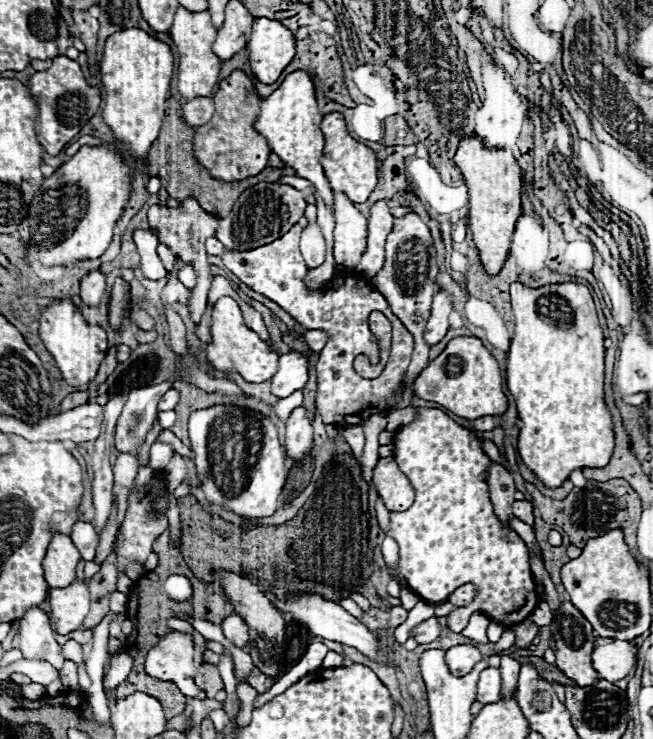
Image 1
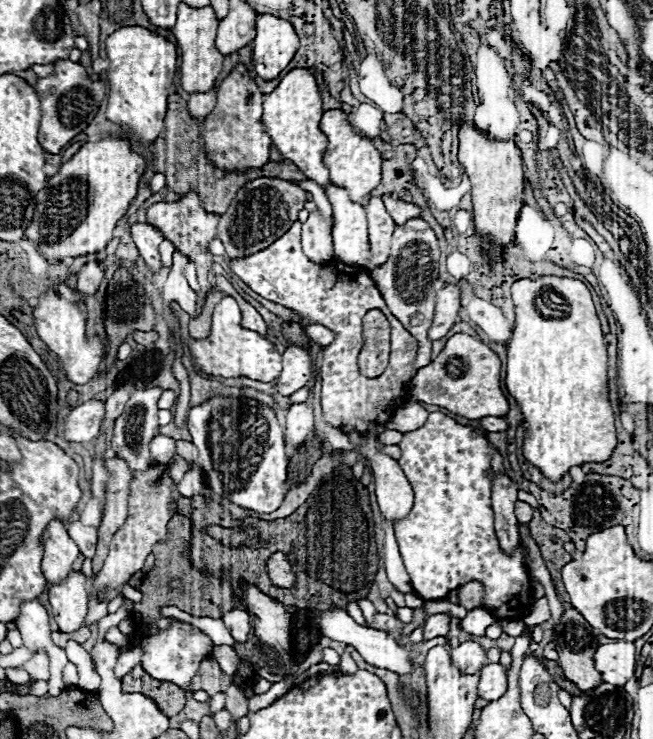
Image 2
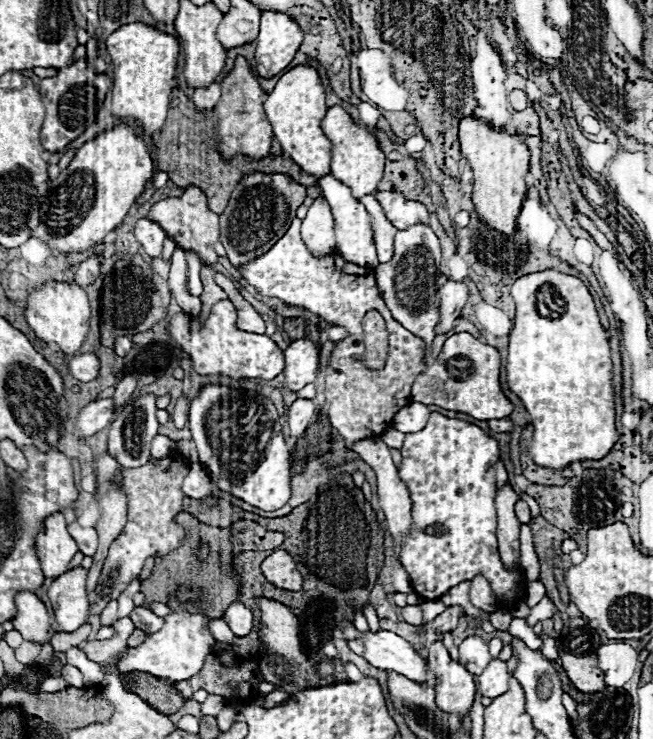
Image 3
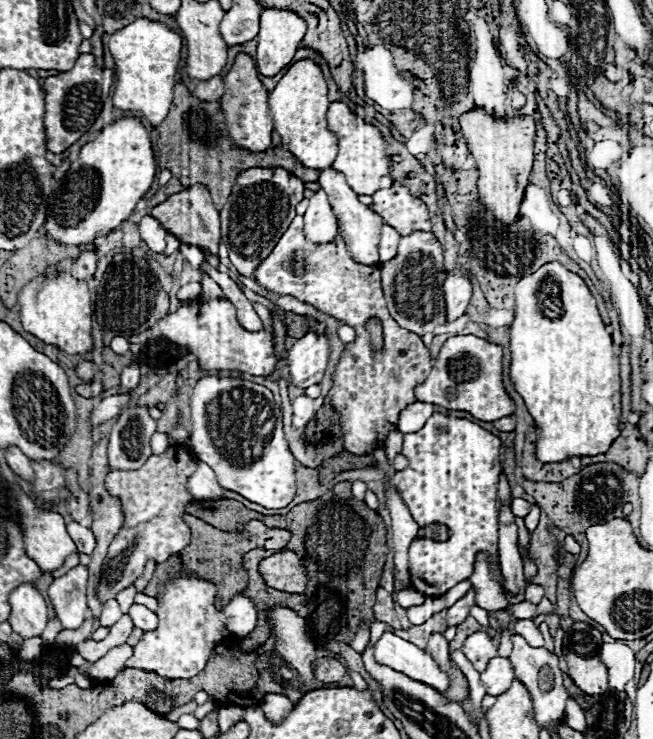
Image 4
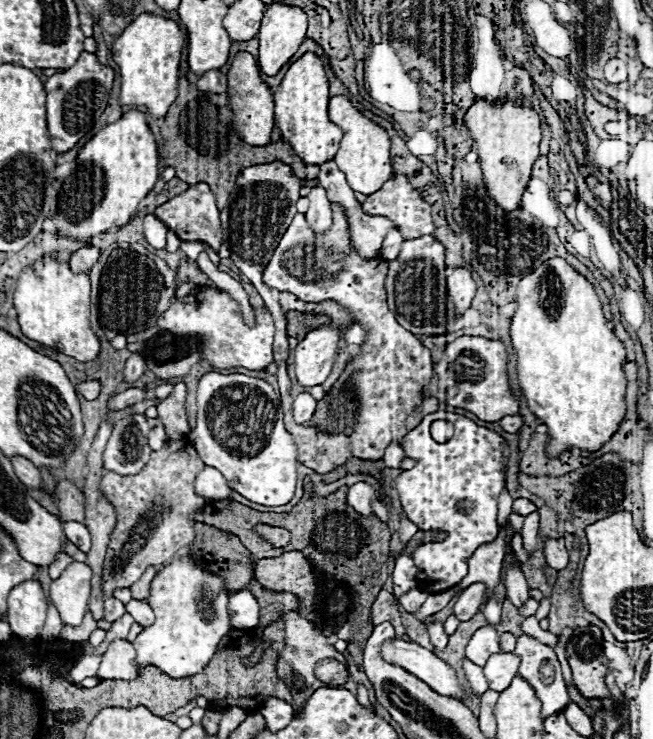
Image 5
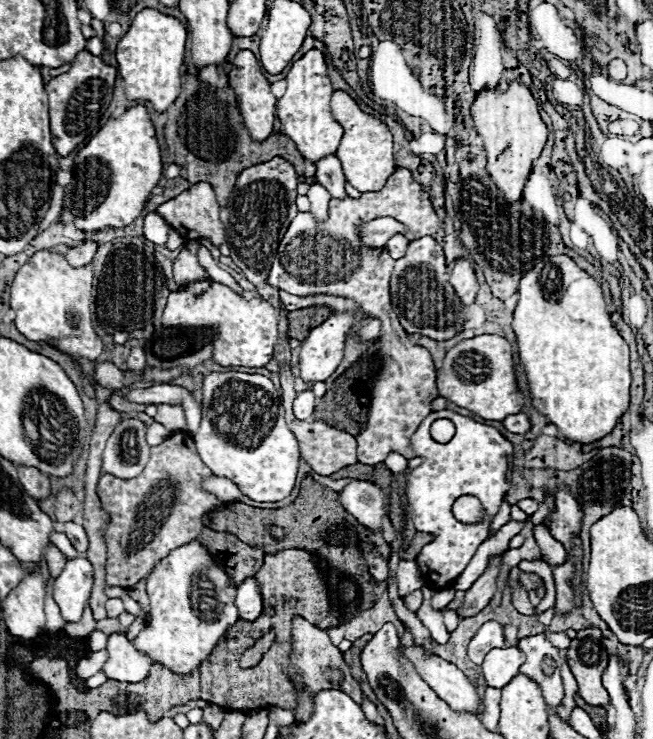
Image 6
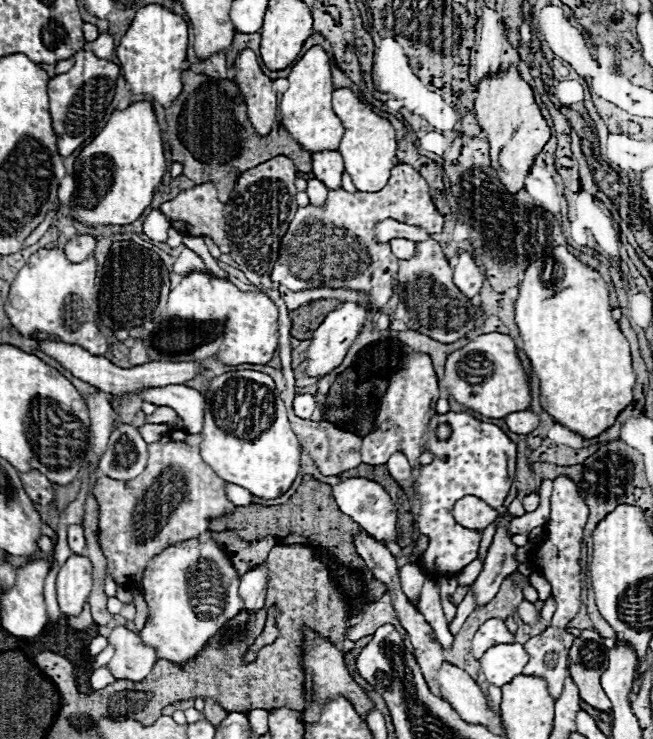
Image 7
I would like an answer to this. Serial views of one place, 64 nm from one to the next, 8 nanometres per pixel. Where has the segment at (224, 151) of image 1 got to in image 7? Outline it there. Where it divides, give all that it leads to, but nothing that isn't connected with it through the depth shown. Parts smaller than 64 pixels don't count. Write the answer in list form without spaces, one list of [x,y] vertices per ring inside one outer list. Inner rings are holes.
[[[244,48],[238,54],[236,68],[238,74],[234,80],[238,80],[238,86],[246,96],[250,122],[260,136],[266,136],[276,122],[276,110],[278,110],[278,100],[276,92],[272,90],[272,80],[262,72],[256,54],[250,48]]]

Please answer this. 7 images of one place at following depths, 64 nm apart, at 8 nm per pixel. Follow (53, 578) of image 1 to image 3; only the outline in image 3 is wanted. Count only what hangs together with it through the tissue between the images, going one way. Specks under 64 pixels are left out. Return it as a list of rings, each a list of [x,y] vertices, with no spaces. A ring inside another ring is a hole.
[[[52,514],[42,522],[42,528],[34,538],[34,548],[46,578],[62,576],[72,556],[78,552],[76,542],[66,532],[62,514]]]

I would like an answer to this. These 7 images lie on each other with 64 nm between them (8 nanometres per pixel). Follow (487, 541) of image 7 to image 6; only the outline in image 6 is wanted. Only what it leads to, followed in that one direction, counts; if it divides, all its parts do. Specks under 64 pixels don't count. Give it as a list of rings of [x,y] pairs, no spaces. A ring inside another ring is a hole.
[[[504,502],[504,504],[500,506],[500,512],[498,512],[498,514],[494,516],[494,520],[490,522],[490,536],[494,536],[508,520],[510,520],[510,504]]]

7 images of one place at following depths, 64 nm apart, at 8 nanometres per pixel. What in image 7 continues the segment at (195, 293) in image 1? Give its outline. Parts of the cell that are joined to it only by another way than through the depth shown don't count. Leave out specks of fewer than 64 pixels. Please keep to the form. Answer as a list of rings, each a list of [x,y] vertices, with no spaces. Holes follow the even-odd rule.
[[[212,182],[198,184],[164,202],[160,210],[170,218],[172,226],[186,236],[210,236],[218,246],[226,238],[224,204],[218,200]]]

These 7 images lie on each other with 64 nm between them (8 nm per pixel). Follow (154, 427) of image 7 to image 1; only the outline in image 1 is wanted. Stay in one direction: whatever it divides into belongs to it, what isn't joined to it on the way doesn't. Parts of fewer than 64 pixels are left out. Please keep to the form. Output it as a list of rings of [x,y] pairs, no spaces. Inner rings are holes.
[[[156,440],[152,446],[150,446],[150,466],[154,470],[164,470],[168,460],[174,456],[174,450],[170,448],[170,444],[166,442],[160,442]]]

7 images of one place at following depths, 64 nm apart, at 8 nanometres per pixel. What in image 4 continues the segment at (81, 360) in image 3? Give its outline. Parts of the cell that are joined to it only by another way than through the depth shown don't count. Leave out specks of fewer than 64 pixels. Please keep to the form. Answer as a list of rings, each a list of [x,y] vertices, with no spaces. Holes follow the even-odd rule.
[[[83,359],[77,366],[76,366],[76,373],[84,381],[89,381],[93,379],[96,368],[93,362],[90,360]]]

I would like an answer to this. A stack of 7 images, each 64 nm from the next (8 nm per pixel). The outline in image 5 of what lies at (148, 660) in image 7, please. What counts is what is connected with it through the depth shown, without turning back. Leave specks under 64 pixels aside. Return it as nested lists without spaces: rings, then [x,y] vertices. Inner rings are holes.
[[[114,640],[110,642],[98,676],[106,680],[134,680],[142,674],[144,666],[136,664],[136,650],[130,642],[126,640]]]

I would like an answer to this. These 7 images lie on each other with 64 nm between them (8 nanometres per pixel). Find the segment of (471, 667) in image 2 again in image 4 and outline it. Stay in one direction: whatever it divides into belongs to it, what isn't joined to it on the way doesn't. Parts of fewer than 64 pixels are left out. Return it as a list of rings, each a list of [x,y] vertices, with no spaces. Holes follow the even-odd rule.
[[[482,630],[482,632],[474,632],[472,636],[468,636],[468,640],[462,646],[462,652],[474,664],[474,668],[478,672],[482,672],[482,668],[486,668],[486,660],[490,660],[490,656],[498,654],[498,648],[494,646],[492,636],[488,636]]]

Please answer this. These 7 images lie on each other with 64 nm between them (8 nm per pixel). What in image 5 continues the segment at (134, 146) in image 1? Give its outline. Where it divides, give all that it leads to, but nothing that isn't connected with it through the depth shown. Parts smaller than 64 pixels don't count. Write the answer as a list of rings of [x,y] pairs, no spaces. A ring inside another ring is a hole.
[[[144,12],[140,14],[114,42],[112,54],[120,68],[122,88],[120,104],[134,104],[146,108],[152,116],[166,116],[170,104],[178,96],[178,70],[184,50],[184,30],[168,18]]]

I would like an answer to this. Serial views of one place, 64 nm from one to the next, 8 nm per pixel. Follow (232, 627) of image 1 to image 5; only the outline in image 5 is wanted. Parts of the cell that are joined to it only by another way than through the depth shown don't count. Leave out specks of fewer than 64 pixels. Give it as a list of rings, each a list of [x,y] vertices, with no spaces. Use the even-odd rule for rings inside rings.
[[[248,588],[230,596],[230,618],[234,628],[254,628],[258,624],[260,606]]]

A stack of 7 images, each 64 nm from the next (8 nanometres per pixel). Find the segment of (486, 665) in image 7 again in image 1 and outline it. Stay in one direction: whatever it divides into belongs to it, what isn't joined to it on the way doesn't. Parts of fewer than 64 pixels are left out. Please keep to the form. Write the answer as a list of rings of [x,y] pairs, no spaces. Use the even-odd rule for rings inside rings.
[[[484,668],[478,680],[478,694],[476,700],[482,704],[492,704],[500,700],[500,688],[502,688],[502,680],[500,680],[500,670],[498,668]]]

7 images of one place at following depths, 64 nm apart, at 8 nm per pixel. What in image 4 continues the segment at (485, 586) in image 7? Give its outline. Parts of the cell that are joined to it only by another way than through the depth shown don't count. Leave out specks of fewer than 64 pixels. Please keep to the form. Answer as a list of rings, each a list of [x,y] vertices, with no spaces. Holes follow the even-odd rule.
[[[474,588],[468,590],[468,594],[464,598],[460,598],[456,604],[452,604],[448,608],[448,614],[446,614],[446,626],[456,626],[460,622],[464,622],[468,616],[470,616],[470,608],[476,606],[476,600],[474,600]]]

